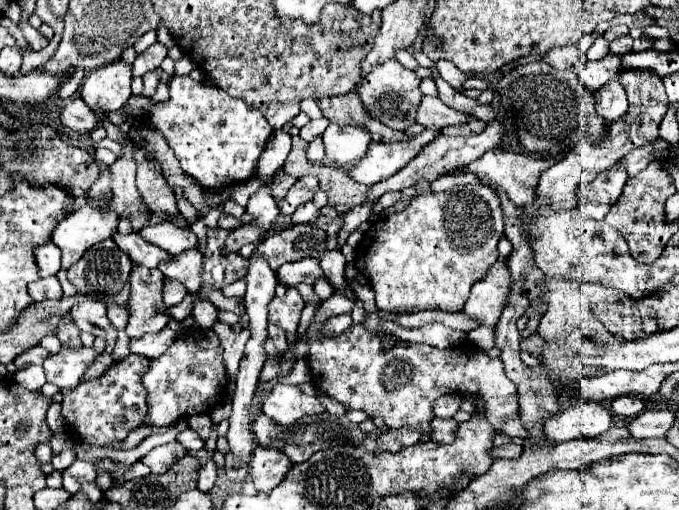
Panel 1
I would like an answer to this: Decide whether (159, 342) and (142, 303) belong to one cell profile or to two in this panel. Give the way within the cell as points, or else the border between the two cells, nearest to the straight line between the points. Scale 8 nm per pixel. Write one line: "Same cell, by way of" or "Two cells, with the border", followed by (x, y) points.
Two cells, with the border (130, 338), (140, 338), (143, 337), (146, 333), (159, 333), (165, 326), (167, 326)

